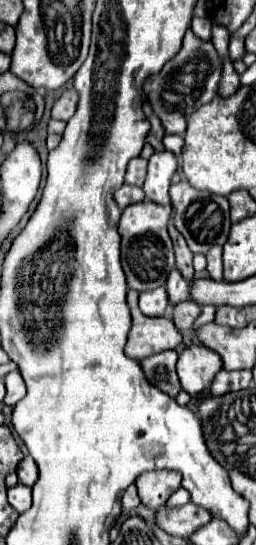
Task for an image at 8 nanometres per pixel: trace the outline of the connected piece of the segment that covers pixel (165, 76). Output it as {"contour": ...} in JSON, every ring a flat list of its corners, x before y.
{"contour":[[187,30,179,54,173,60,169,60,169,64,165,64,163,70,147,82,149,104,155,110,155,114,161,118,167,134,185,132,187,124,183,124,183,118,191,116,201,104,217,96,219,78,221,78,221,60,213,44,199,40,191,30]]}

